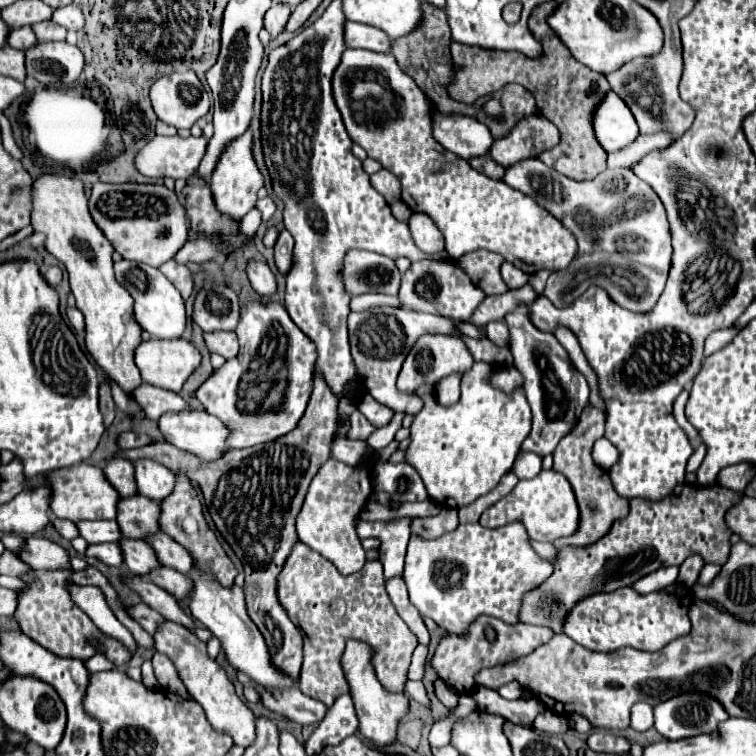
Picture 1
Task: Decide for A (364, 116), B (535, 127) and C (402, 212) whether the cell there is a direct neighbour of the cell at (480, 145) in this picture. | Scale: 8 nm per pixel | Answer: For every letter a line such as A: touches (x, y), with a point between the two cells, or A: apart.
A: touches (440, 143)
B: touches (490, 147)
C: apart

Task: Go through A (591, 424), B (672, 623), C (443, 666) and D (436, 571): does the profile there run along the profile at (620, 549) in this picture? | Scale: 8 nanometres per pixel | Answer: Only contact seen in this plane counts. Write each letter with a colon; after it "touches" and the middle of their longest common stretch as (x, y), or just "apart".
A: touches (600, 537)
B: touches (587, 597)
C: touches (539, 625)
D: touches (534, 588)

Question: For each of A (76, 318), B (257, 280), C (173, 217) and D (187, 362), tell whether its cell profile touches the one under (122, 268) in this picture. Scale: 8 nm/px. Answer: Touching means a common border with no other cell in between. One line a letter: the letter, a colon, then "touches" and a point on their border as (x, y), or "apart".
A: apart
B: apart
C: touches (141, 261)
D: touches (166, 338)

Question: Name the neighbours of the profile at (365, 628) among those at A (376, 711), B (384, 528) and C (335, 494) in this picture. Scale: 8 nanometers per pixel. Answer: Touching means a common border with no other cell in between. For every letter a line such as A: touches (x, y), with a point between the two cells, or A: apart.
A: touches (371, 665)
B: touches (382, 568)
C: touches (331, 561)

